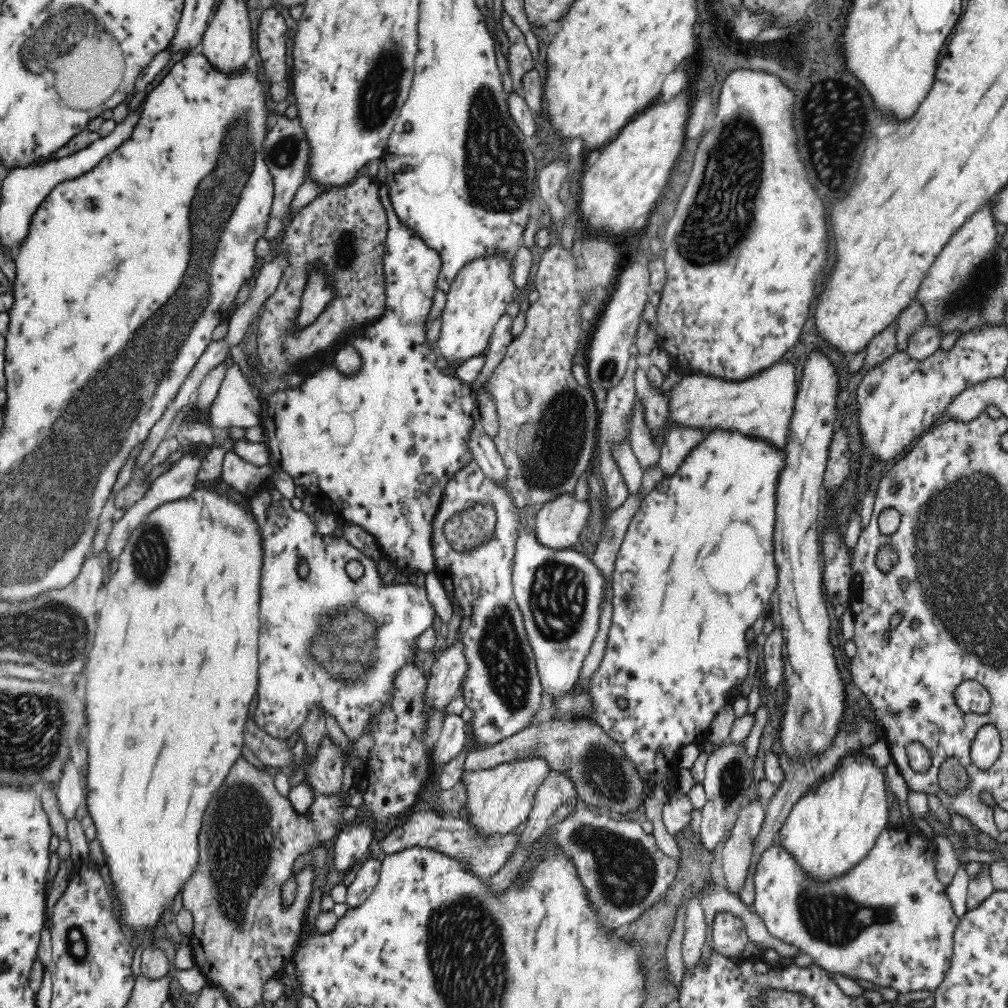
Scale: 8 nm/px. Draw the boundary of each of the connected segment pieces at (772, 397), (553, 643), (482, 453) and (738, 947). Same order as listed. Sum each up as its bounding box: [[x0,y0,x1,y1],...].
[[665,364,796,448],[512,520,603,700],[467,424,506,489],[711,912,749,958]]

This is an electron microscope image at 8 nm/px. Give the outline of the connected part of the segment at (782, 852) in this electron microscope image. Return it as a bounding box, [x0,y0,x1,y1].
[753,828,959,992]

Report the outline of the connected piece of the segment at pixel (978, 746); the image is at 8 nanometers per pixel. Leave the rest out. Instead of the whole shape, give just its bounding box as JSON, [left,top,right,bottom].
[970,725,1001,769]

